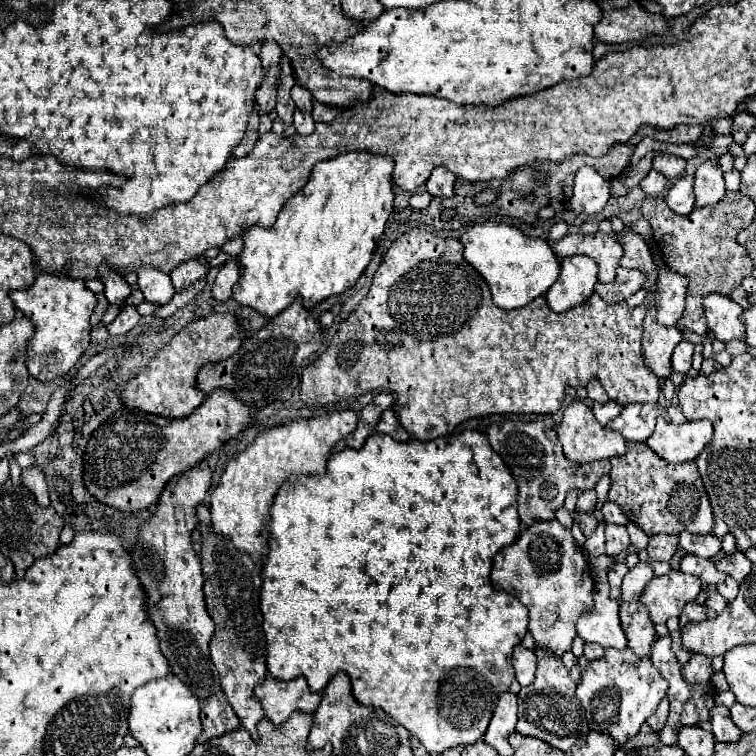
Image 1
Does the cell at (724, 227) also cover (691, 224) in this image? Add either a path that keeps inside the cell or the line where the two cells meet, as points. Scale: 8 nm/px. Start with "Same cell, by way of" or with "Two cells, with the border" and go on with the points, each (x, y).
Same cell, by way of (698, 222), (694, 227)

